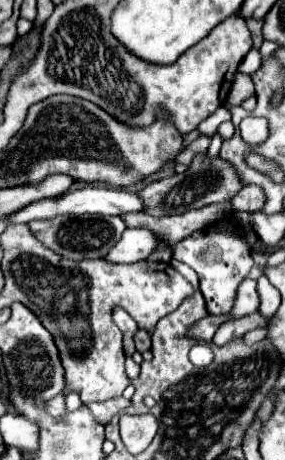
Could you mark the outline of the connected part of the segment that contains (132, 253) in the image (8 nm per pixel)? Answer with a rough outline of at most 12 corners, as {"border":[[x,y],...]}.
{"border":[[126,229],[106,259],[134,263],[164,241],[150,229]]}

